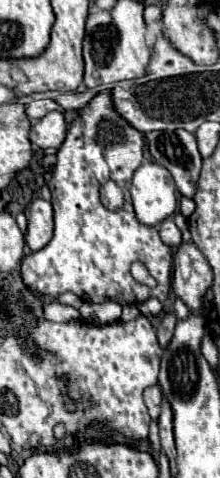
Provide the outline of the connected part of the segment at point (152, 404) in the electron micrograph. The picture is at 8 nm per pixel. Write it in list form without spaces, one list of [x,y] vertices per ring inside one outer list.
[[[153,385],[153,387],[145,389],[145,393],[143,393],[143,401],[145,401],[147,409],[149,409],[151,419],[157,421],[159,415],[161,415],[161,391],[159,391],[159,385]]]

